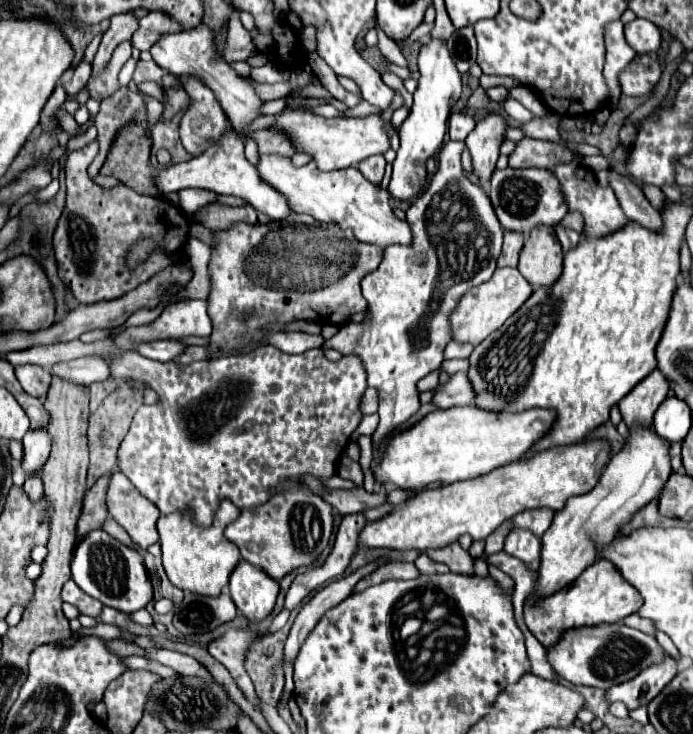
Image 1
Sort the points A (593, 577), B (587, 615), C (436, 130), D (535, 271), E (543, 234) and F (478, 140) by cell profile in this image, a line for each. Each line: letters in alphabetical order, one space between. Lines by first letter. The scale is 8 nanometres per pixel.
A B
C
D E
F

